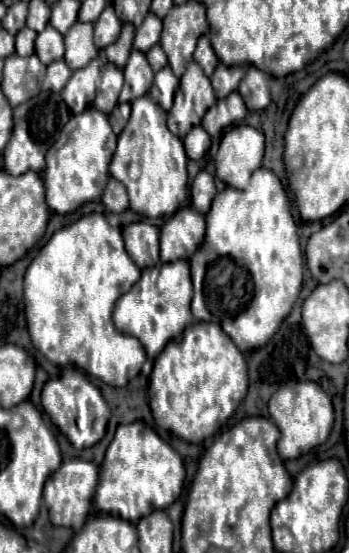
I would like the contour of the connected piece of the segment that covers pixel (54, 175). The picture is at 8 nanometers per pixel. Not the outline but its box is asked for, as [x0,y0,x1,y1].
[42,107,116,213]

